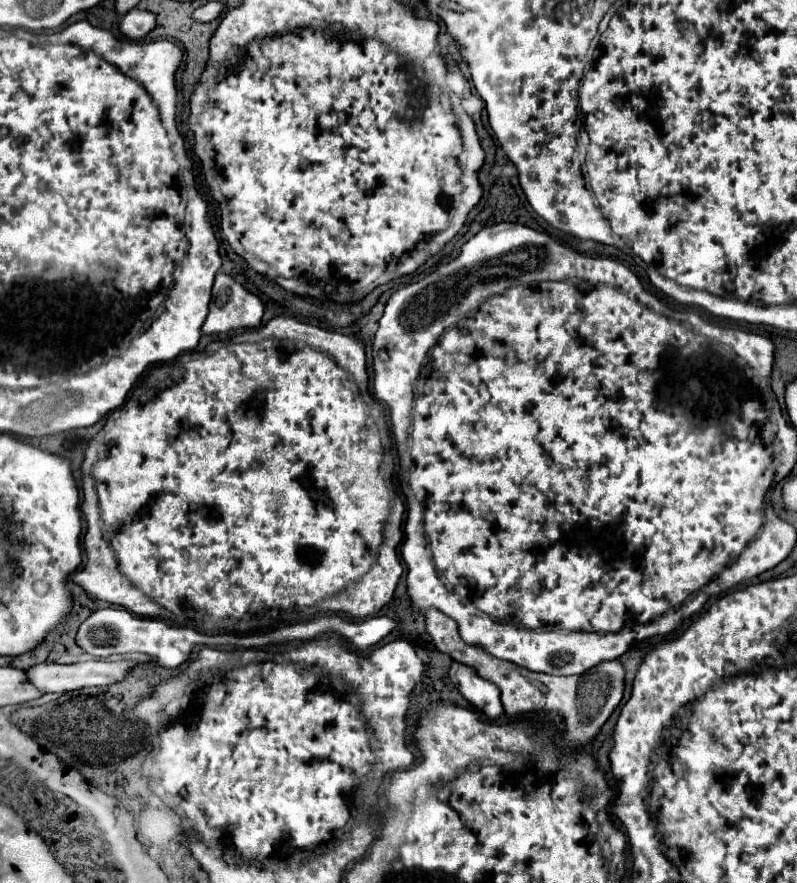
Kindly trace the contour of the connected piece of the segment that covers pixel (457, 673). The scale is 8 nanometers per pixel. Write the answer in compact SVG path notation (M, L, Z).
M453 661L449 669L449 679L475 709L483 711L491 719L503 715L499 689L495 687L495 683L489 683L487 679L479 677L473 667Z

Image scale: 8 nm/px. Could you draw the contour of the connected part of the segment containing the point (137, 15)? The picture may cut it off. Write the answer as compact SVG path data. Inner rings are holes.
M133 9L121 19L119 29L125 37L133 39L133 35L147 35L155 27L155 23L155 13L147 9Z

